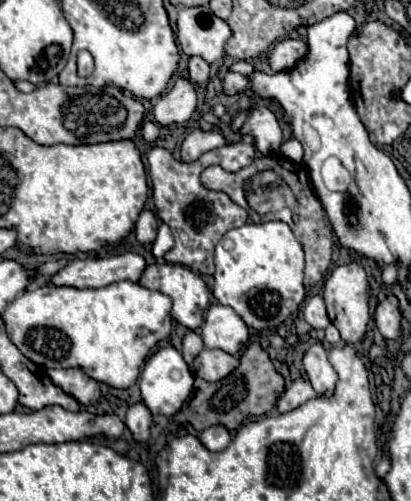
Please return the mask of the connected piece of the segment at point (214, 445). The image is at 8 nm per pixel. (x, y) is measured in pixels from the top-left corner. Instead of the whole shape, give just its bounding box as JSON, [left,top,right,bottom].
[199,426,231,452]

